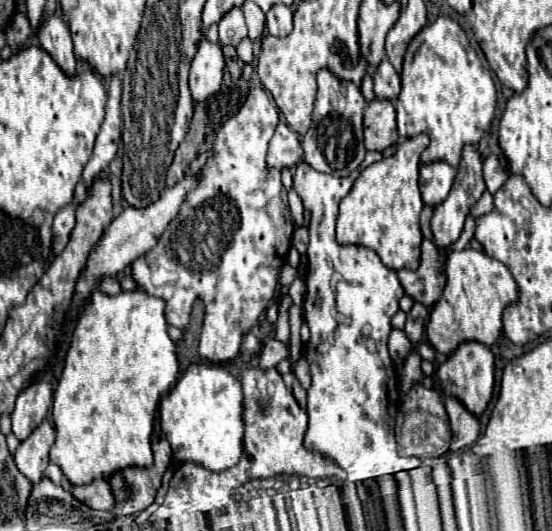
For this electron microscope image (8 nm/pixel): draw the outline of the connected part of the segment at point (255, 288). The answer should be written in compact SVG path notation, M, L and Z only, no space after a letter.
M252 88L246 102L220 130L214 142L216 156L208 158L204 166L204 178L198 188L192 190L180 214L172 220L158 244L144 256L132 262L132 278L136 286L166 302L166 320L178 328L188 324L192 300L200 296L206 304L206 322L200 336L200 356L210 362L228 362L236 358L240 342L246 330L250 330L268 302L274 298L278 286L278 274L286 260L294 224L286 204L286 188L280 182L280 170L266 168L268 142L274 136L278 124L278 108L274 98L264 88Z

